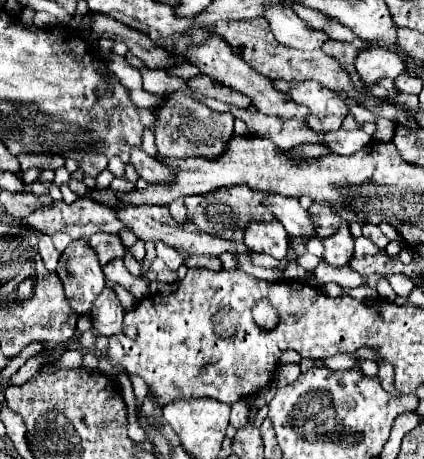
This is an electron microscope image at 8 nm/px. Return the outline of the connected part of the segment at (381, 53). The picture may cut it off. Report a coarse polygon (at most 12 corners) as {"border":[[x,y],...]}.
{"border":[[370,48],[356,58],[356,70],[372,86],[396,78],[408,66],[392,48]]}

